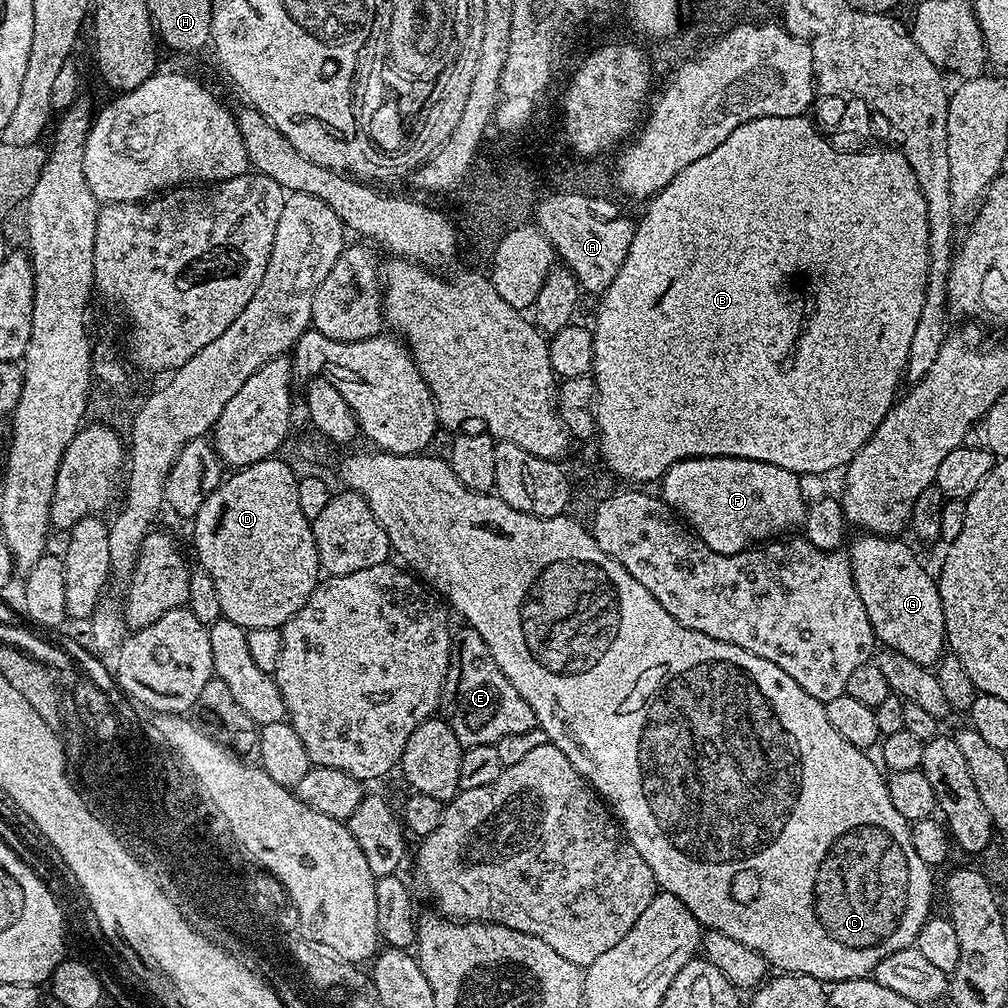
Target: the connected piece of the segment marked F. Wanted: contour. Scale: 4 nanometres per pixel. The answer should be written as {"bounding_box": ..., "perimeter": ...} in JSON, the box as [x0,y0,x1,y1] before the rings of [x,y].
{"bounding_box":[658,456,806,554],"perimeter":[[[711,456],[710,458],[690,458],[682,462],[674,462],[674,466],[670,466],[670,470],[666,470],[666,474],[660,477],[658,481],[658,495],[683,523],[695,532],[696,537],[702,542],[706,542],[706,546],[710,546],[710,550],[714,550],[718,554],[738,554],[745,548],[759,546],[765,542],[771,541],[773,538],[783,537],[791,528],[799,529],[804,523],[804,514],[806,506],[802,502],[802,493],[798,491],[798,475],[790,470],[782,470],[782,466],[770,466],[766,462],[758,462],[757,460],[743,460],[742,458],[734,458],[733,456]]]}

